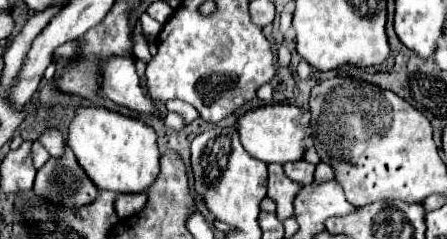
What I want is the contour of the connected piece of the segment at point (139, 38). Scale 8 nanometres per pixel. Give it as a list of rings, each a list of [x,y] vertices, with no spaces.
[[[136,21],[134,25],[134,48],[133,53],[137,59],[145,61],[147,64],[151,61],[152,55],[149,51],[149,46],[145,37],[142,34],[142,25],[140,21]]]

